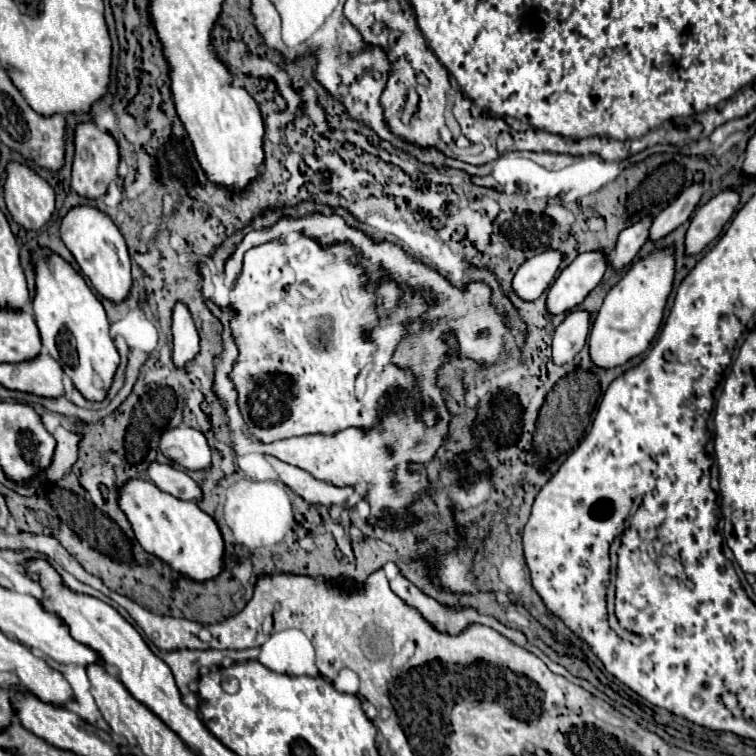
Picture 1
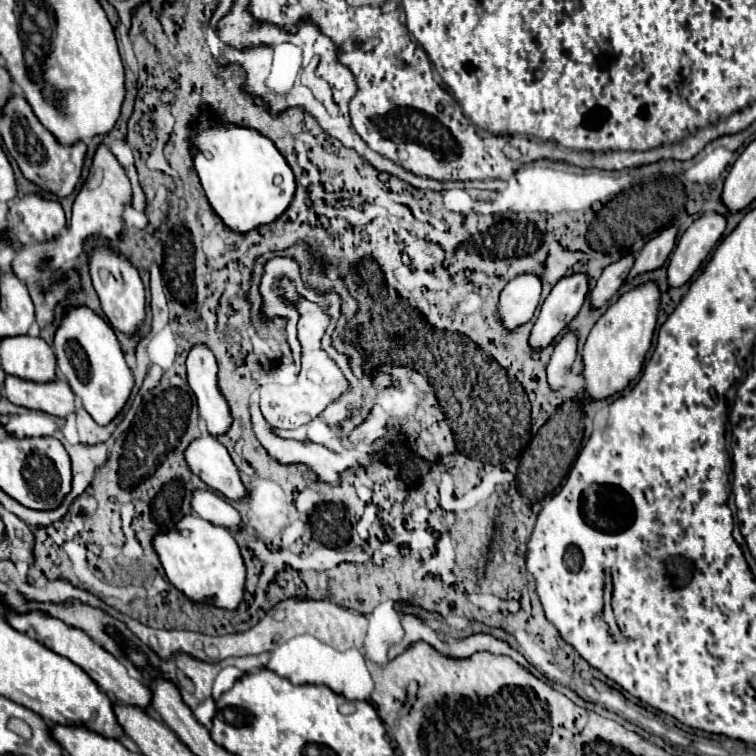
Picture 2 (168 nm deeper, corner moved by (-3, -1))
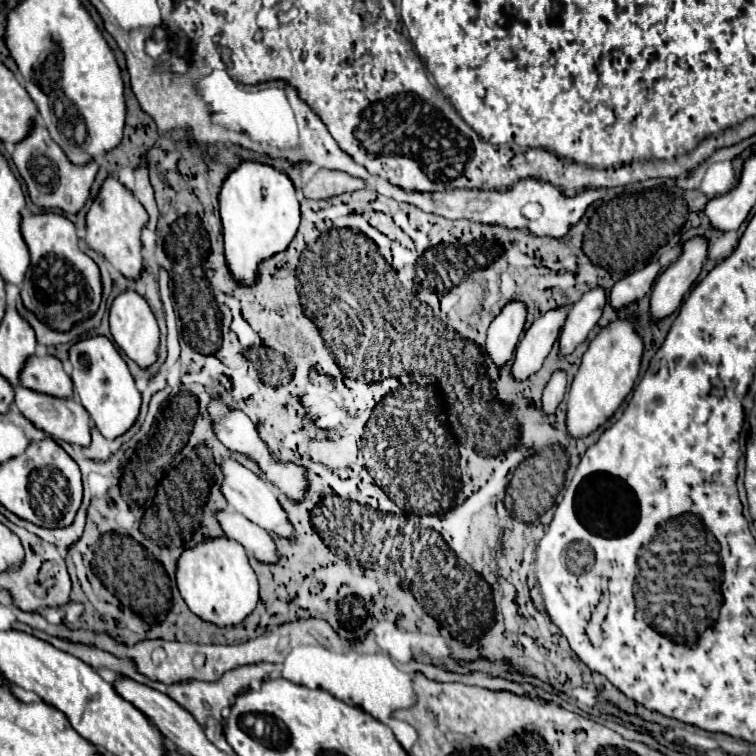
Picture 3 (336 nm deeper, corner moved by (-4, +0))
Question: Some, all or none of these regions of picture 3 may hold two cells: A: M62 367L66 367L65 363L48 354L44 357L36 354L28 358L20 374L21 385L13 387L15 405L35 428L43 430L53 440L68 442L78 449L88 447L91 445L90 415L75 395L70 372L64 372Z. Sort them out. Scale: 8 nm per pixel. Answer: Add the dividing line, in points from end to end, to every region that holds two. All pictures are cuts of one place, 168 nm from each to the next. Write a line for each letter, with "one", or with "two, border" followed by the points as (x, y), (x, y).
A: two, border (20, 385), (39, 393), (45, 393), (48, 396), (61, 398), (75, 396)

